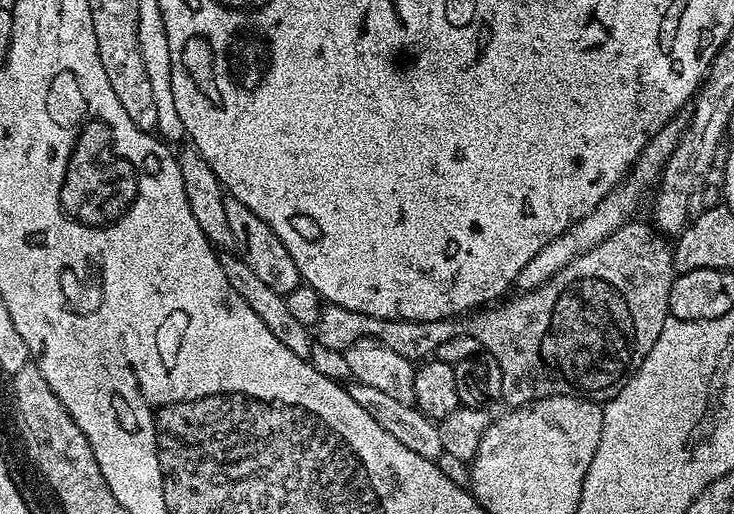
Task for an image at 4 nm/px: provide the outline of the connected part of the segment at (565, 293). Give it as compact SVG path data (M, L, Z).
M629 222L618 230L614 230L614 234L610 234L610 238L606 238L598 246L594 246L594 250L590 250L581 256L576 256L574 262L567 264L561 272L554 274L554 278L550 278L546 284L538 286L532 292L520 292L516 294L513 300L505 299L503 302L497 303L487 310L473 311L471 314L465 315L463 319L453 318L451 320L435 320L434 322L379 320L370 314L362 314L354 310L346 310L337 304L325 303L320 309L320 317L314 329L315 343L344 354L347 353L350 346L354 346L354 342L358 342L359 340L379 340L382 346L394 350L394 354L402 354L402 358L413 362L423 362L436 353L438 346L442 346L442 342L446 342L455 336L469 336L470 338L478 338L481 349L488 352L494 358L498 358L498 366L502 366L502 394L500 395L500 400L503 403L508 403L507 407L509 409L523 408L526 404L533 404L535 400L545 400L551 396L581 396L587 400L607 402L610 398L614 398L618 394L618 390L622 385L627 384L628 380L638 370L638 366L642 366L646 354L650 354L650 346L654 346L654 342L658 342L658 334L662 334L662 326L666 323L670 315L668 311L668 295L670 294L670 286L674 279L672 248L669 245L659 244L652 237L654 228L651 223L636 223Z

